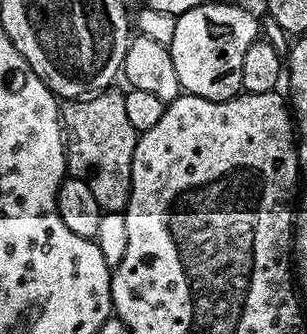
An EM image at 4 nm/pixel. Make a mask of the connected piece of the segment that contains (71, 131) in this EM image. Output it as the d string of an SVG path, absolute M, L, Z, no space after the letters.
M107 89L97 95L71 99L60 107L64 128L66 166L75 179L83 179L103 212L125 212L130 196L130 166L139 132L132 129L124 110L121 90Z

